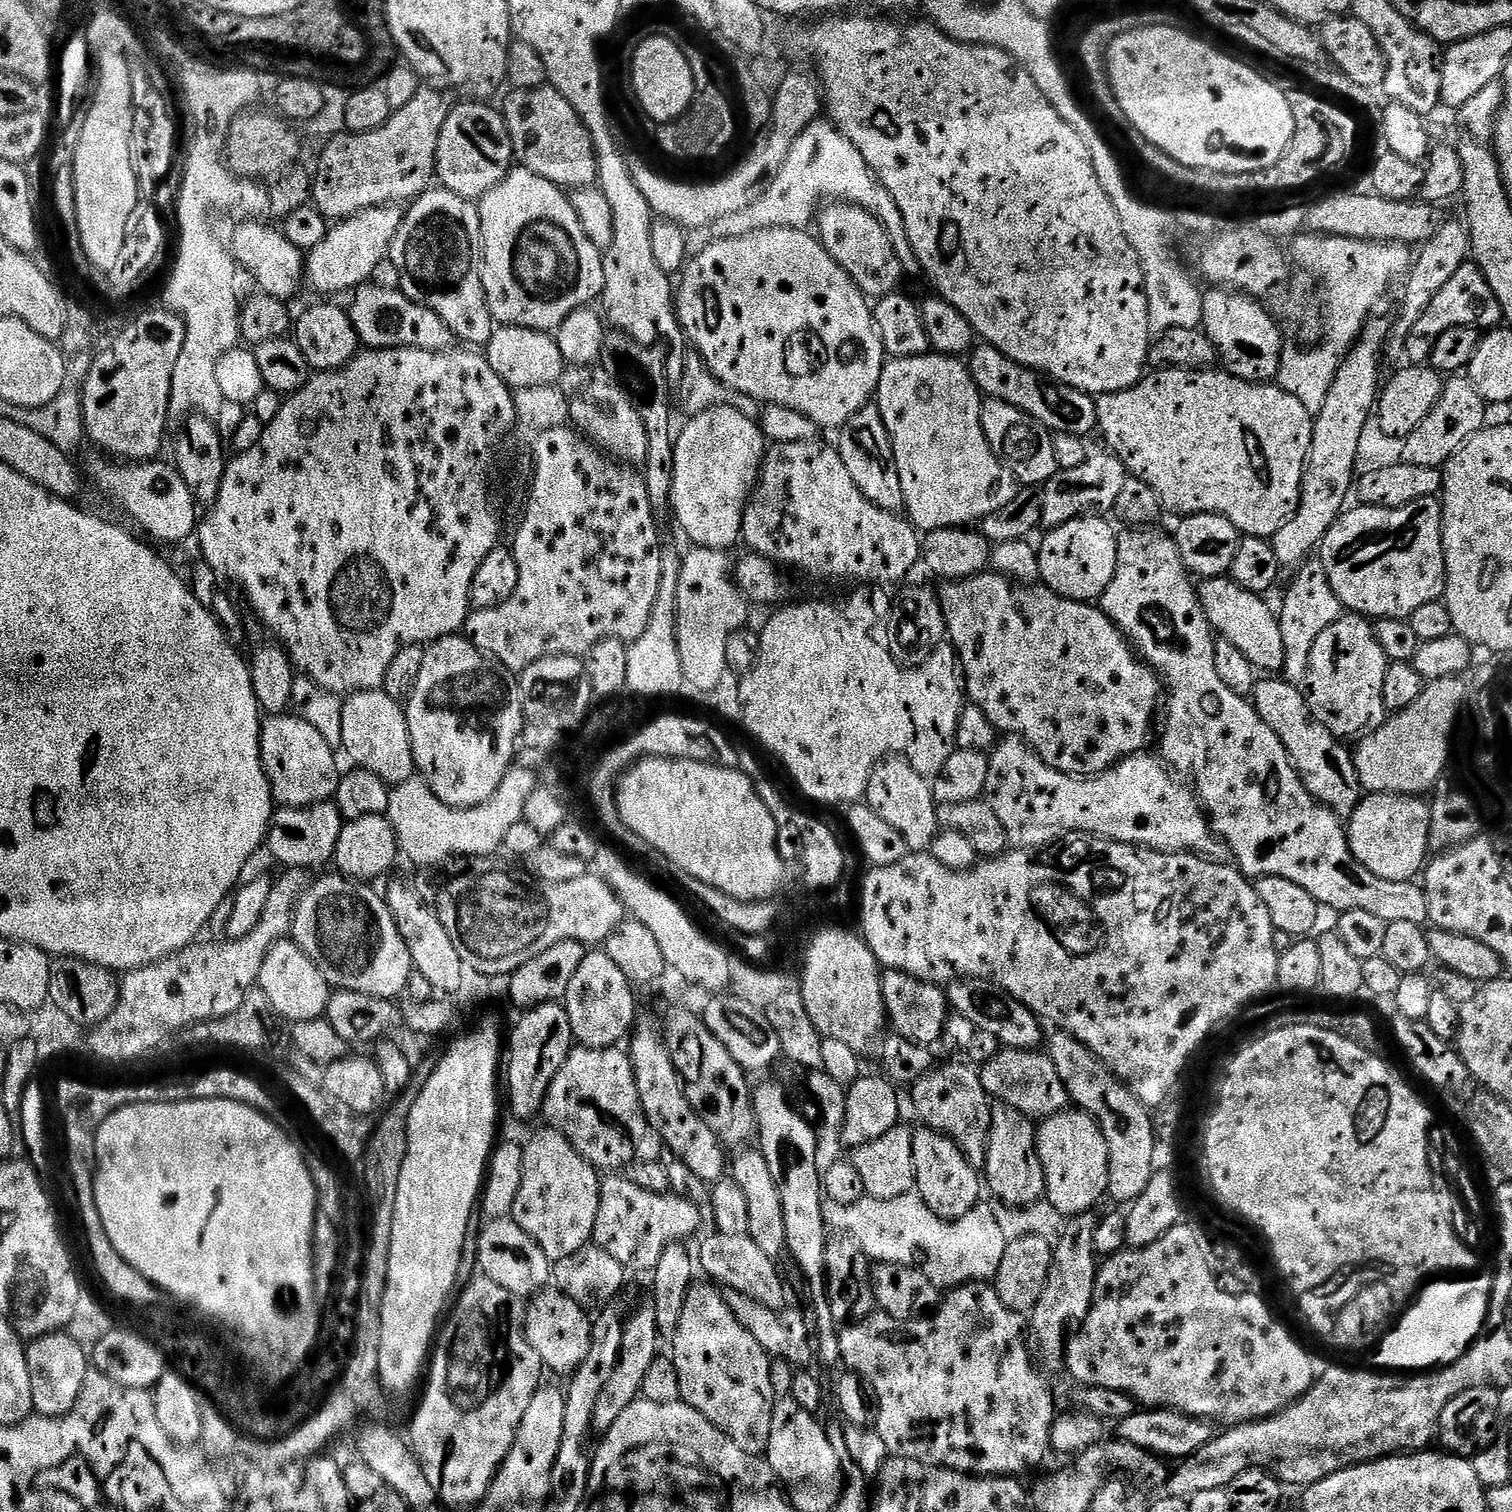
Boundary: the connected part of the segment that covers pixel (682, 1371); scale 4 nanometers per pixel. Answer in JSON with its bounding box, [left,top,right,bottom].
[670,1283,777,1457]

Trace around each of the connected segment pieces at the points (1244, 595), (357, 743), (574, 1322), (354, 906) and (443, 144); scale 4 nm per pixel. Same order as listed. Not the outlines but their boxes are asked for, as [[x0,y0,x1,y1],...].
[[1198,576,1284,674],[342,690,416,786],[522,1290,593,1377],[291,874,414,1000],[435,102,514,202]]

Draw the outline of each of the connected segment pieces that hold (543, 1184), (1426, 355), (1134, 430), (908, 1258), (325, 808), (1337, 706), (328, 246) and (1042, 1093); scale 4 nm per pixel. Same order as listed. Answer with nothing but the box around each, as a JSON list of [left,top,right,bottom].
[[510,1131,602,1262],[1403,262,1503,365],[1095,366,1314,538],[838,1191,1009,1290],[266,803,345,870],[1306,614,1389,738],[306,206,402,292],[979,1048,1069,1116]]

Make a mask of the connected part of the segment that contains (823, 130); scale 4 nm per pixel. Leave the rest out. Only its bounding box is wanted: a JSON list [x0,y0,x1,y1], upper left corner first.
[731,122,913,266]

